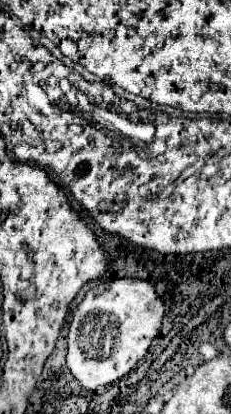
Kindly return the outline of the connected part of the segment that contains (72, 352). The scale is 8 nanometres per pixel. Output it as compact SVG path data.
M109 279L87 291L73 315L67 335L67 367L89 391L121 379L143 359L151 341L159 335L165 317L165 303L149 281Z

